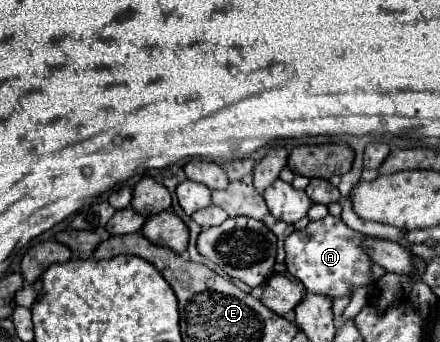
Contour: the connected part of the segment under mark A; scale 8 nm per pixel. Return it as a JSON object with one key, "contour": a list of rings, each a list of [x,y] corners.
{"contour":[[[328,214],[322,220],[310,222],[304,230],[296,230],[286,238],[286,268],[298,278],[308,292],[324,294],[330,298],[346,296],[354,286],[364,286],[372,280],[370,264],[372,260],[362,250],[364,234],[350,230],[340,216]]]}

